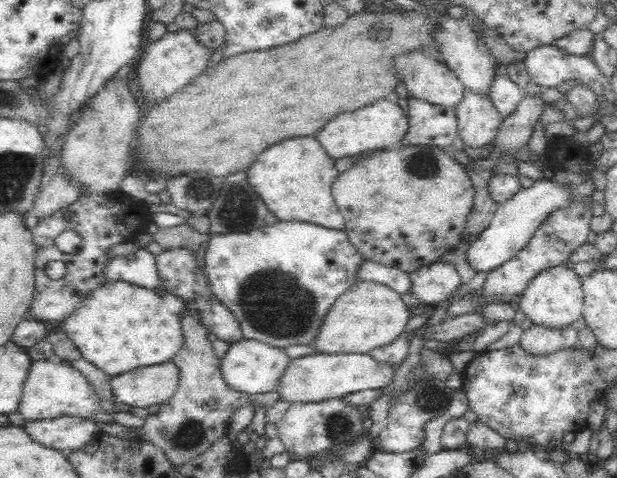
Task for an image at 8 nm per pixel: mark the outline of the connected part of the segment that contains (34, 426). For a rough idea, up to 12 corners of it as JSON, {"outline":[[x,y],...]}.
{"outline":[[93,418],[26,421],[26,433],[60,452],[87,446]]}

